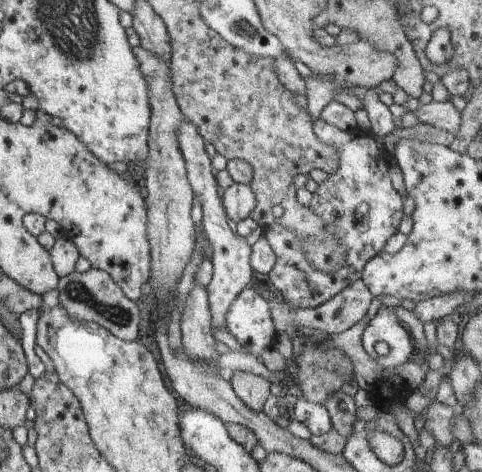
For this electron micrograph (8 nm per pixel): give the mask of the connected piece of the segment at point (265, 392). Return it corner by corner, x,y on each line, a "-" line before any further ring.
234,371
229,383
237,397
255,411
262,411
266,399
271,395
272,382
252,372

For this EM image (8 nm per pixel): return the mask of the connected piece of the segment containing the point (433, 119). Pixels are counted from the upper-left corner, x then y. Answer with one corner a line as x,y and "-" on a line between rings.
433,100
429,104
421,105
414,112
420,123
448,130
453,134
460,128
461,114
451,100
443,103

